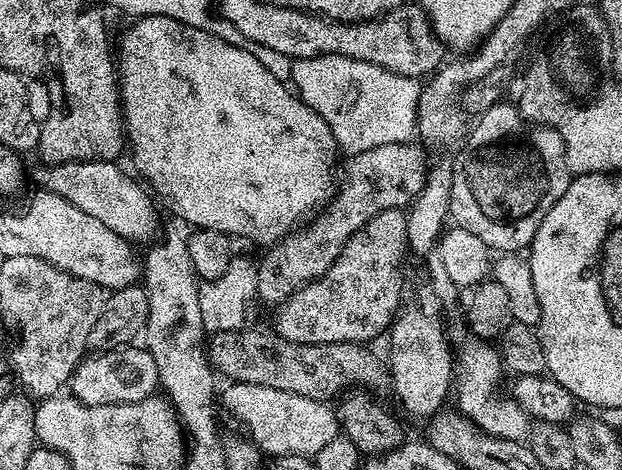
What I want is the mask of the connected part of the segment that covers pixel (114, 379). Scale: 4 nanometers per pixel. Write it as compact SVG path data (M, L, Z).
M125 346L99 354L85 355L70 381L71 395L86 406L110 406L142 402L157 391L160 375L154 358L143 347Z

